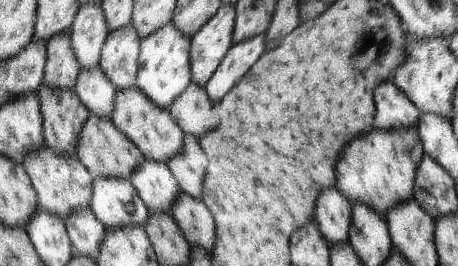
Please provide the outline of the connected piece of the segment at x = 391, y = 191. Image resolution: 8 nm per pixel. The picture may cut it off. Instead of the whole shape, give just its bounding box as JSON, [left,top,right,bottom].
[336,123,425,215]

